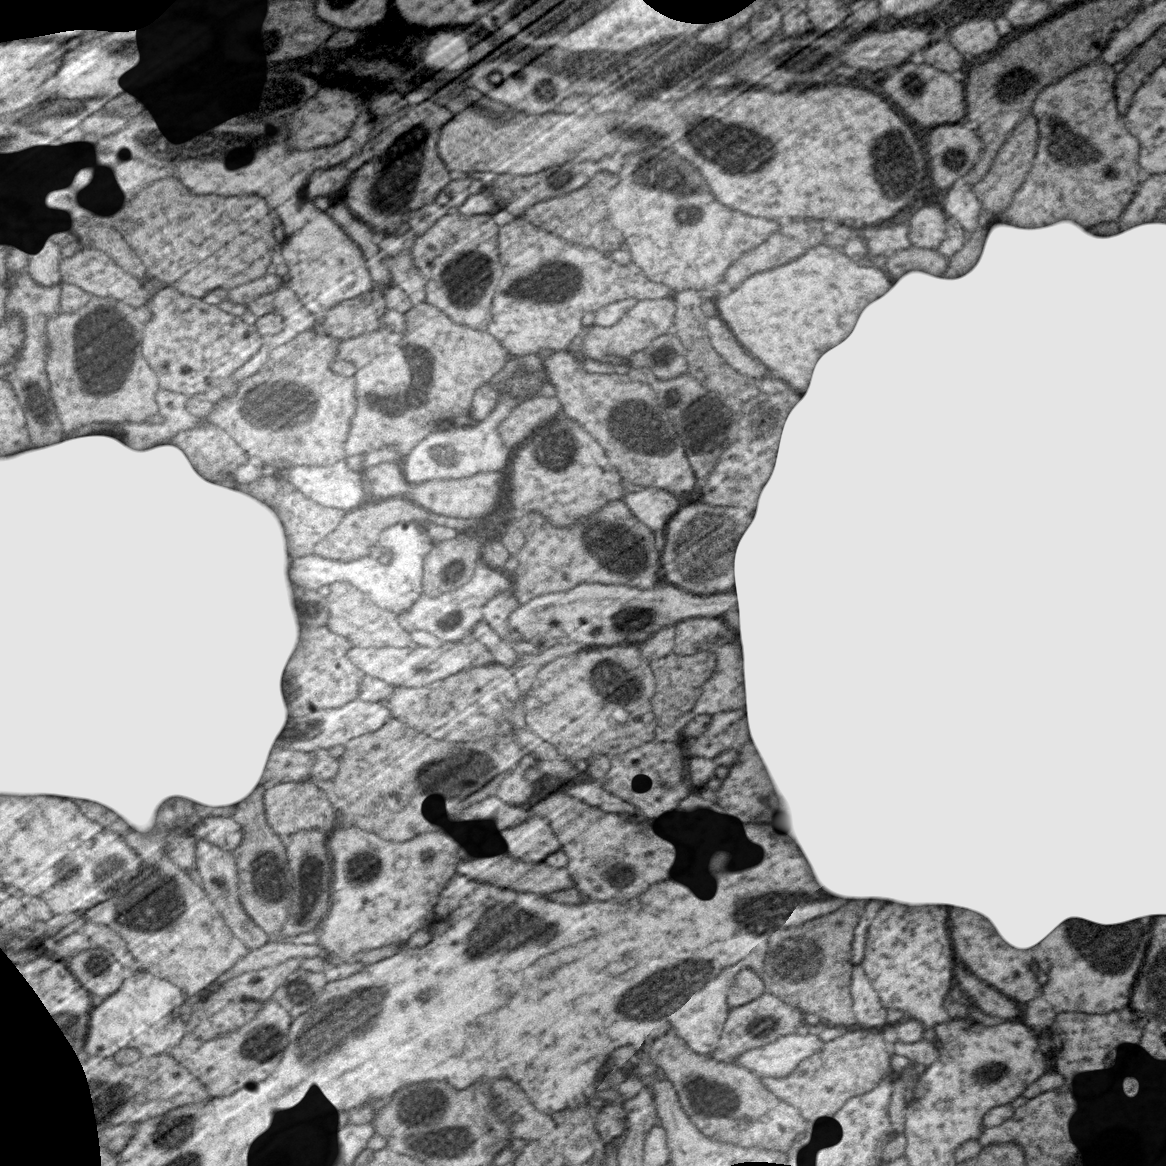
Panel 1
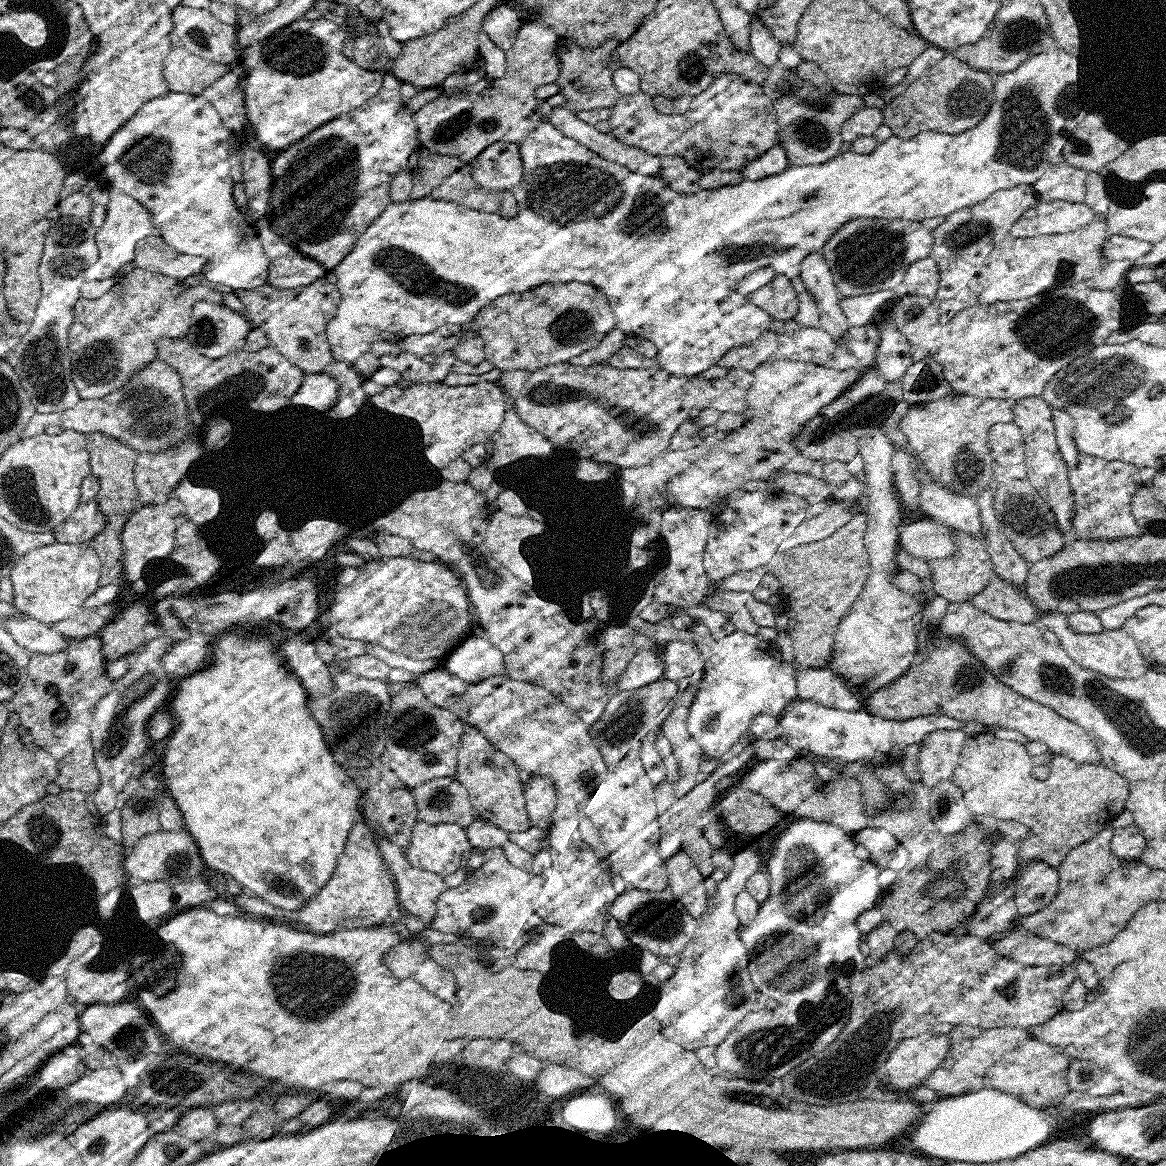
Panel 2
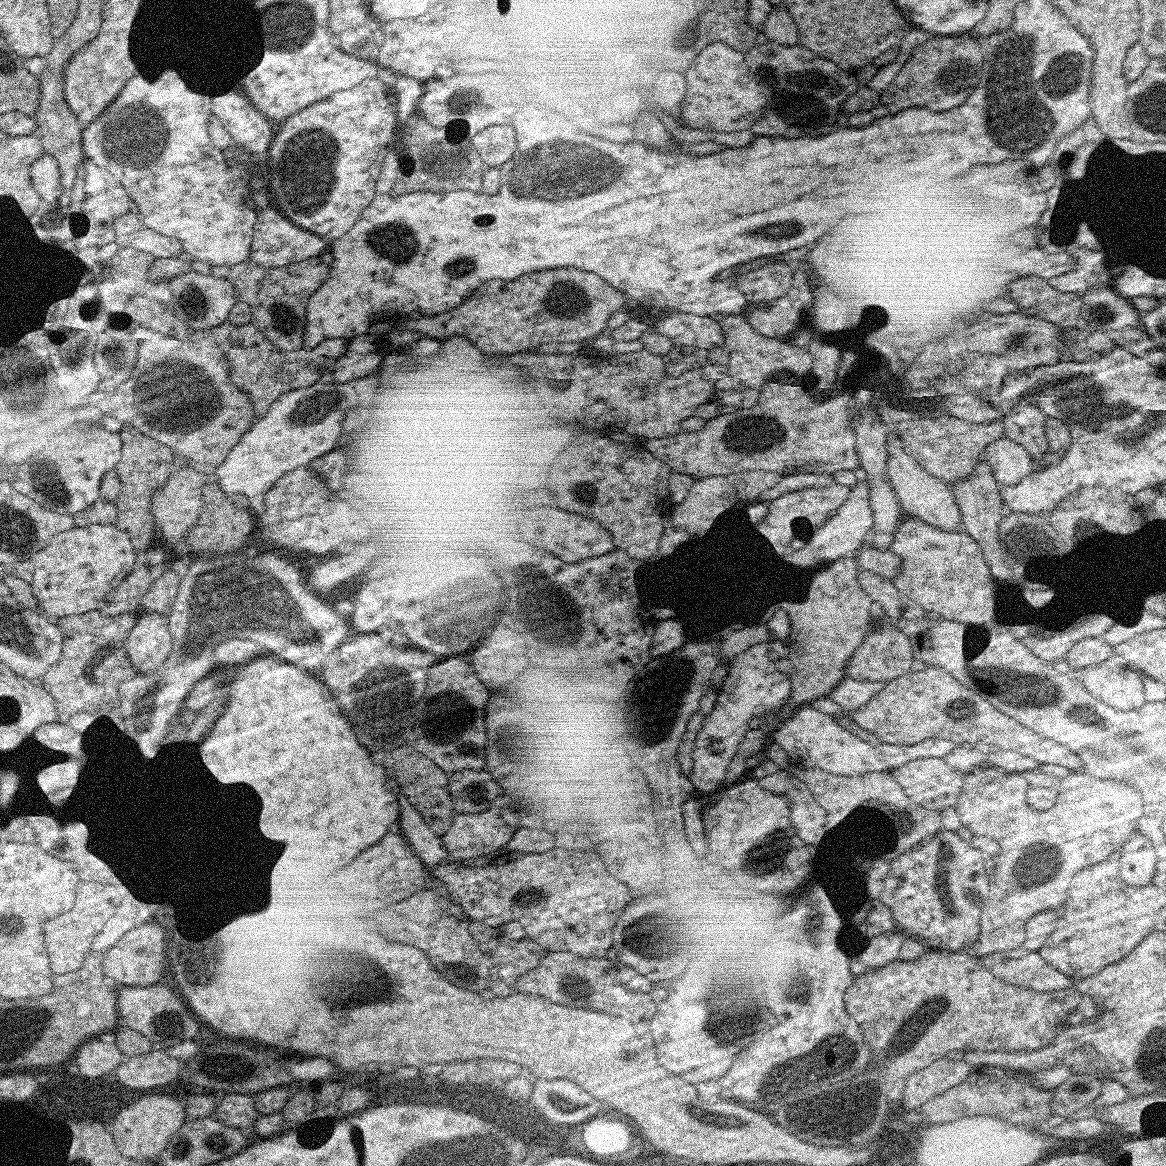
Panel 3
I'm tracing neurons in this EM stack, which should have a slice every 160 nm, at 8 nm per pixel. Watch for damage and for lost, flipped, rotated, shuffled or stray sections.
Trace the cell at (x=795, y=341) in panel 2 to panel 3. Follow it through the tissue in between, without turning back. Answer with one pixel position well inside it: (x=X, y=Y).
(x=685, y=330)

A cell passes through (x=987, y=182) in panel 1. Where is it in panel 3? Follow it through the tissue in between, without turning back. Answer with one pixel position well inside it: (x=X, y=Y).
(x=68, y=936)

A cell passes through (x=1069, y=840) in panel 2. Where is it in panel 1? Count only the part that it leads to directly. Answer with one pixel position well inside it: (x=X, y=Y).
(x=96, y=373)

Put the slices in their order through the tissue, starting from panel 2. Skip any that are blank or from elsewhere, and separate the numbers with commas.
2, 3, 1

